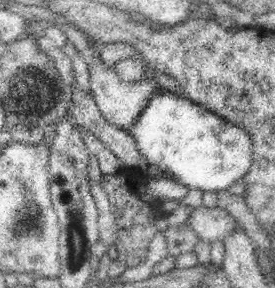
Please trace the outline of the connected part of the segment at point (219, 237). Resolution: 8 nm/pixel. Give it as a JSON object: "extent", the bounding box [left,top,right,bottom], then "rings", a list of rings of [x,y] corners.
{"extent":[185,205,240,244],"rings":[[[200,205],[185,222],[197,233],[199,240],[209,244],[225,240],[237,227],[240,227],[227,209],[208,208]]]}

